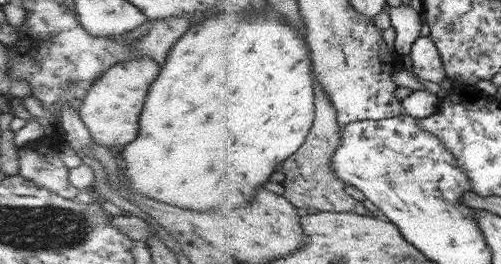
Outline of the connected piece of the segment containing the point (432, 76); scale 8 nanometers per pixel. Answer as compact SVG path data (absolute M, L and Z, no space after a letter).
M430 35L419 38L409 55L418 78L437 84L441 84L449 78L444 66L443 55Z

